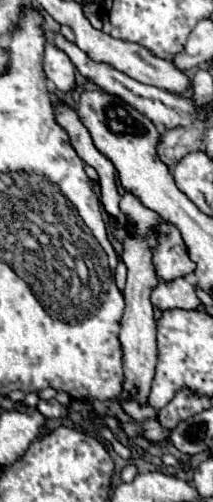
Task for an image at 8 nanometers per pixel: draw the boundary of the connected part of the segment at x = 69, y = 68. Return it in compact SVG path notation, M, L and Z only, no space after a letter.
M51 41L45 43L45 61L43 69L47 79L59 89L59 91L71 91L75 87L75 65L71 59L55 47Z

